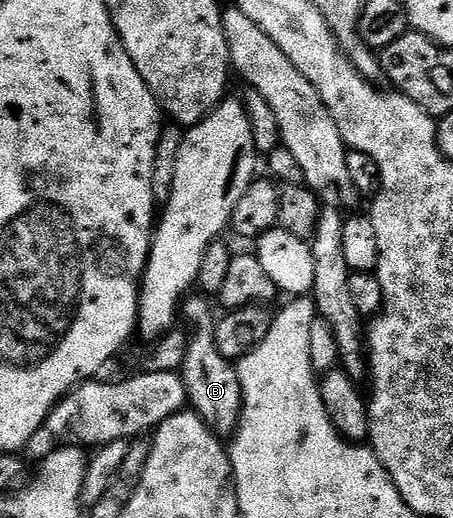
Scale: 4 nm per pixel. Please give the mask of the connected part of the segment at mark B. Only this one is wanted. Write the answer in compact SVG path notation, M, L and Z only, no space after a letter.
M190 294L182 303L180 315L193 327L193 332L191 331L189 336L187 354L181 363L179 375L185 387L188 407L197 413L197 417L218 438L229 438L241 425L243 386L239 382L239 374L234 361L223 358L223 354L219 354L219 346L215 346L218 317L213 316L213 308L209 305L209 300L210 297L205 294Z

